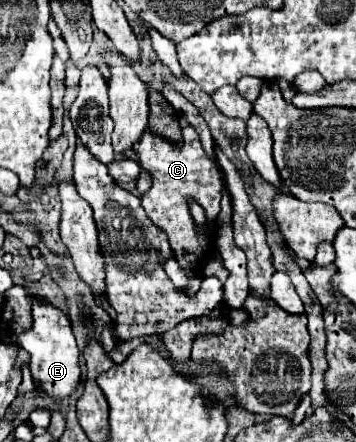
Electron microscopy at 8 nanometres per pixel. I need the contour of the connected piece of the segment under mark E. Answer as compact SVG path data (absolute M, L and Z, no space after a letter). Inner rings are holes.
M34 304L32 318L34 318L34 328L20 336L20 344L32 356L30 370L32 370L32 378L34 378L38 390L46 398L52 398L54 402L58 402L64 396L70 396L80 382L80 366L78 366L80 350L76 346L76 338L72 334L70 320L66 318L66 314L60 308L54 308L52 304Z

